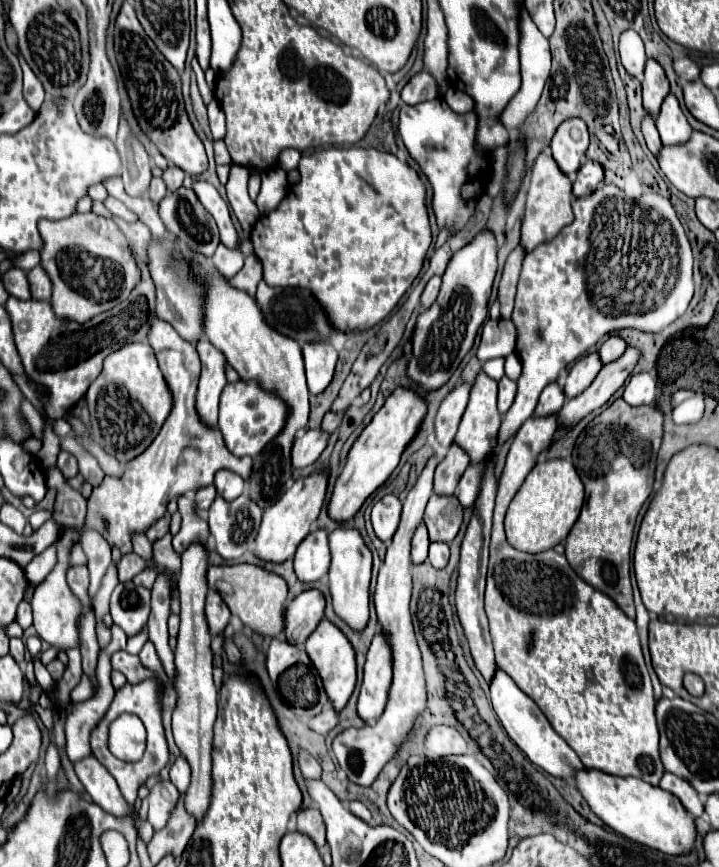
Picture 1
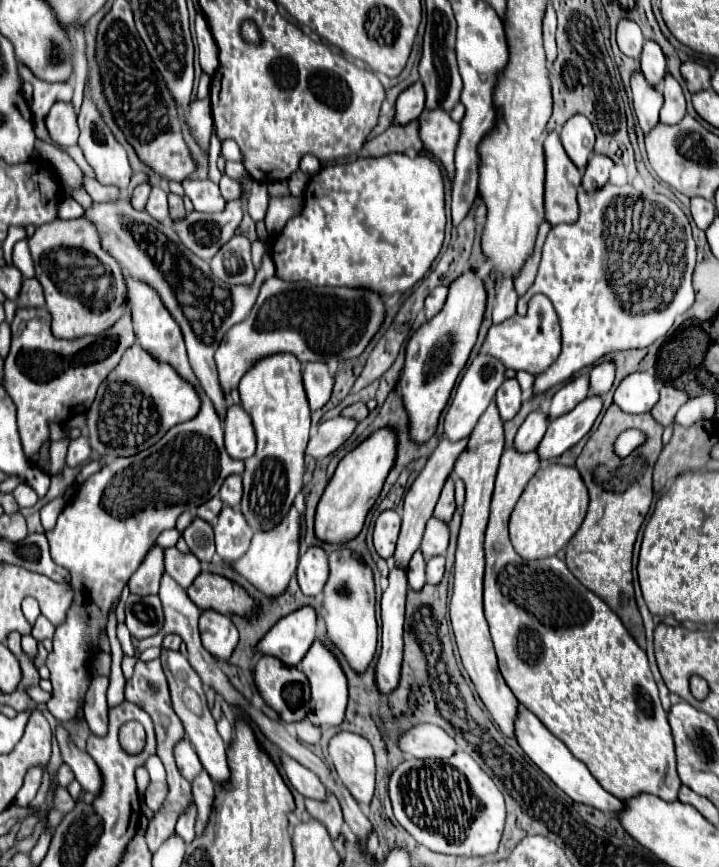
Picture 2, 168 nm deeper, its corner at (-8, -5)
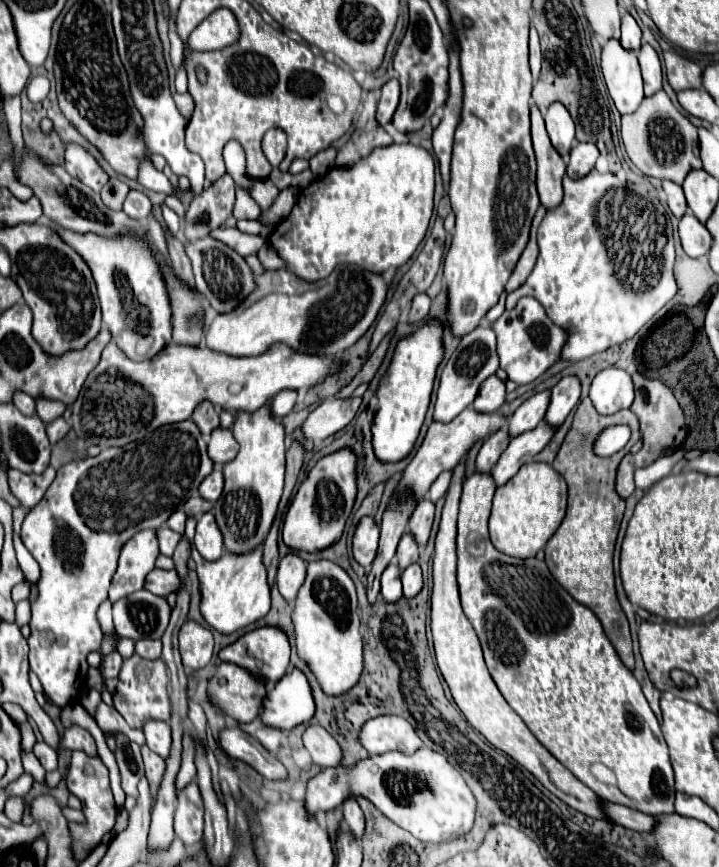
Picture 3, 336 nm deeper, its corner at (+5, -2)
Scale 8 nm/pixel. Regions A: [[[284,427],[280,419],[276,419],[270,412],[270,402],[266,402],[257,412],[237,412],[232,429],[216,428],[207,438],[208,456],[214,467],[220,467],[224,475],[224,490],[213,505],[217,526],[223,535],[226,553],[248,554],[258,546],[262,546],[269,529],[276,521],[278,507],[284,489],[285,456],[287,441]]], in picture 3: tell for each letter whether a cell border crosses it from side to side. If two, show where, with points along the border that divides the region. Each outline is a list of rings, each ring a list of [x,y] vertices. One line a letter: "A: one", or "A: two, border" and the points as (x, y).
A: two, border (229, 431), (237, 443), (237, 453), (221, 468)

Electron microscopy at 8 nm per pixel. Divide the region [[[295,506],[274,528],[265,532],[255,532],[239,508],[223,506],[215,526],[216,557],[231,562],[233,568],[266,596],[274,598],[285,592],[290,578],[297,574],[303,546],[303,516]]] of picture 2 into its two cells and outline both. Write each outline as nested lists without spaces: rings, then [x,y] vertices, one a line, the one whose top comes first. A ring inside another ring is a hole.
[[[225,505],[220,511],[213,530],[216,557],[228,562],[238,561],[246,554],[255,534],[239,508]]]
[[[292,506],[286,517],[274,528],[265,532],[255,532],[246,554],[238,561],[231,562],[239,575],[266,596],[274,598],[274,596],[281,595],[288,587],[290,578],[297,574],[299,559],[303,551],[303,515],[303,512]]]

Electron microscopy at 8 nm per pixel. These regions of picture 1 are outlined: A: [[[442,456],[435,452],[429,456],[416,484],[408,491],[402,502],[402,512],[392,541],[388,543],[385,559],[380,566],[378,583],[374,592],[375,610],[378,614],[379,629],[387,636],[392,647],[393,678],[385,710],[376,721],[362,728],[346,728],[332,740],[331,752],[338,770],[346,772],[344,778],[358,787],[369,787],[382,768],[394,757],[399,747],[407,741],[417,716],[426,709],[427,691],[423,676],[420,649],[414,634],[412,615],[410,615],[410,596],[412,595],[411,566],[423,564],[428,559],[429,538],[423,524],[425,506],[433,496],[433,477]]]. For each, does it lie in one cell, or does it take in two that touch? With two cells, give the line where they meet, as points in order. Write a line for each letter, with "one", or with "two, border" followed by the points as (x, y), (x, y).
A: two, border (422, 523), (415, 529), (410, 540), (409, 557), (412, 564)

